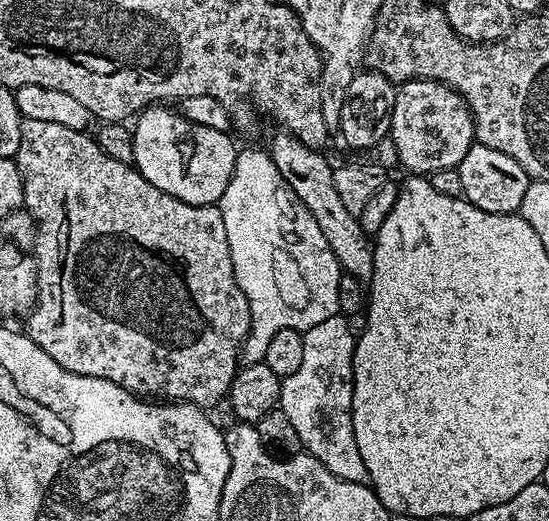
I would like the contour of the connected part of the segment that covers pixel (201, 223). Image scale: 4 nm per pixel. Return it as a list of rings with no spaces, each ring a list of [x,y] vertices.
[[[29,115],[21,122],[21,142],[17,148],[16,163],[22,177],[22,195],[24,197],[24,208],[28,209],[29,214],[35,219],[37,224],[37,238],[31,250],[32,256],[37,262],[37,303],[33,306],[28,314],[29,326],[27,332],[29,338],[36,345],[43,347],[43,351],[47,351],[47,355],[51,355],[51,359],[55,359],[55,363],[59,363],[59,367],[63,367],[67,371],[71,371],[75,375],[91,375],[99,379],[107,379],[111,383],[119,383],[119,387],[123,387],[129,393],[136,393],[139,397],[146,399],[168,399],[173,403],[184,403],[187,405],[199,405],[202,407],[210,407],[209,405],[217,405],[226,400],[229,388],[233,382],[239,368],[239,358],[241,355],[241,347],[245,343],[245,337],[249,333],[249,324],[251,323],[251,311],[249,310],[249,301],[243,295],[243,291],[239,287],[239,283],[233,274],[233,264],[231,263],[231,251],[227,247],[227,227],[223,227],[223,215],[217,205],[188,205],[179,199],[175,199],[171,195],[167,195],[163,191],[159,191],[159,187],[155,187],[151,183],[147,183],[147,179],[143,179],[143,175],[138,173],[133,165],[124,165],[119,163],[119,159],[111,159],[111,155],[107,155],[97,145],[96,140],[88,132],[72,130],[69,127],[63,127],[62,124],[51,123],[45,118]]]

